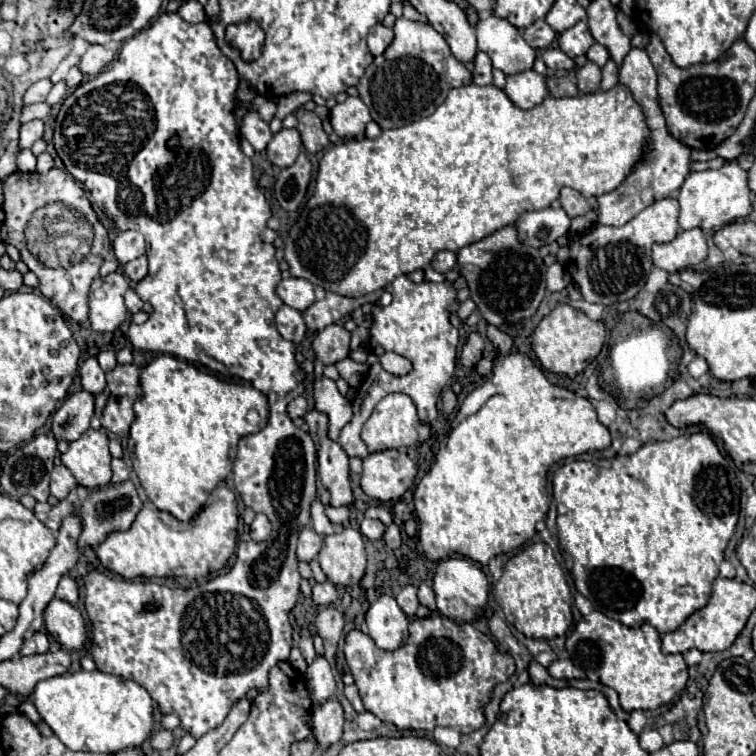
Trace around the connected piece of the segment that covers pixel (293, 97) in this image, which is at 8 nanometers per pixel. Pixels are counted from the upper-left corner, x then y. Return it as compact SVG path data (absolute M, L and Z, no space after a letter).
M294 92L288 96L282 96L277 100L277 111L275 116L283 120L287 115L294 113L299 107L312 99L312 94L305 92Z

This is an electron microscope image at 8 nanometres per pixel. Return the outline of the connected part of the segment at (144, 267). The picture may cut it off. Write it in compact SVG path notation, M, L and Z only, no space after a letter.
M140 256L140 258L132 260L132 262L128 262L128 264L124 266L124 274L126 274L132 282L140 282L140 280L148 274L148 260L146 260L146 256Z

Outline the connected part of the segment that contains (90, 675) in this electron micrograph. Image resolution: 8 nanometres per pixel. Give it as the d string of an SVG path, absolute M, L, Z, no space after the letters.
M100 670L66 672L42 680L34 686L32 704L70 750L116 754L124 748L138 748L154 726L154 702L146 688Z

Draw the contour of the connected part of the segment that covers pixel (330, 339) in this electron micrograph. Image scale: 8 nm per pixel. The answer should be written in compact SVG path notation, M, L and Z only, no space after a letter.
M338 324L326 326L322 332L316 334L316 338L312 342L316 358L324 366L336 364L338 360L346 358L348 346L350 346L350 332L344 326L338 326Z

